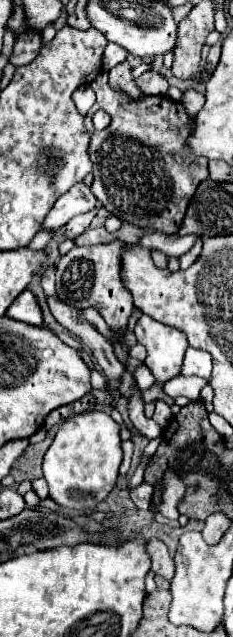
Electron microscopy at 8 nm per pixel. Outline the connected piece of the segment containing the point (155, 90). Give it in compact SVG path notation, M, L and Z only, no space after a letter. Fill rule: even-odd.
M149 70L149 72L141 74L139 78L135 78L135 82L141 88L141 92L145 92L149 96L163 96L167 92L167 88L169 88L167 80L155 70Z

